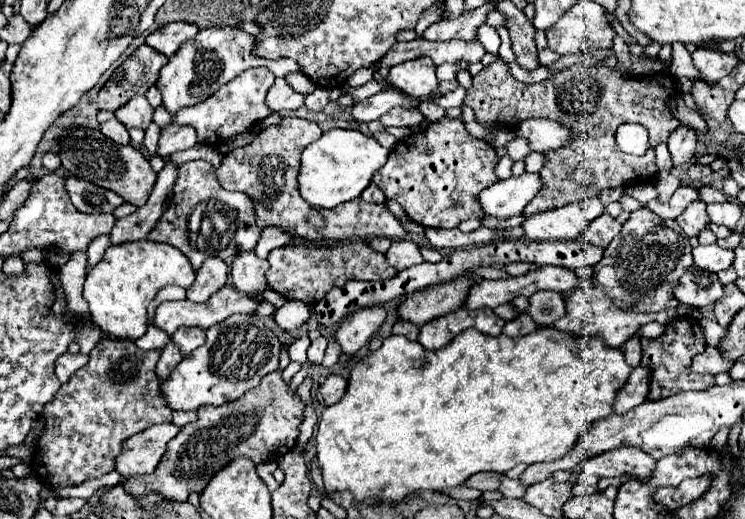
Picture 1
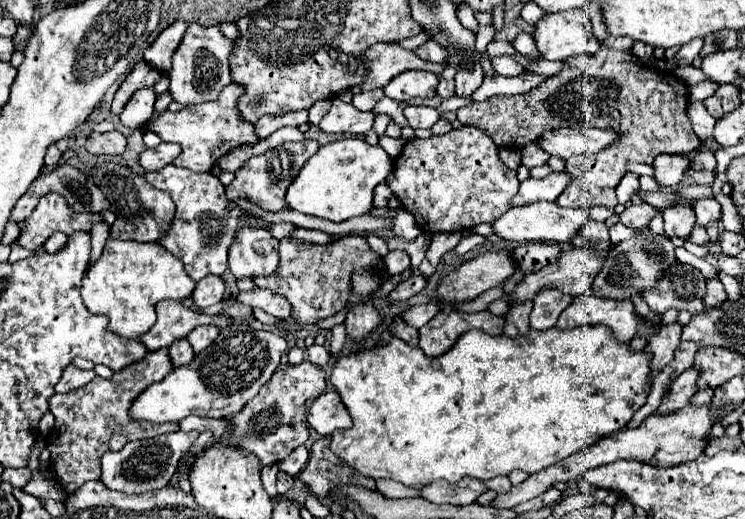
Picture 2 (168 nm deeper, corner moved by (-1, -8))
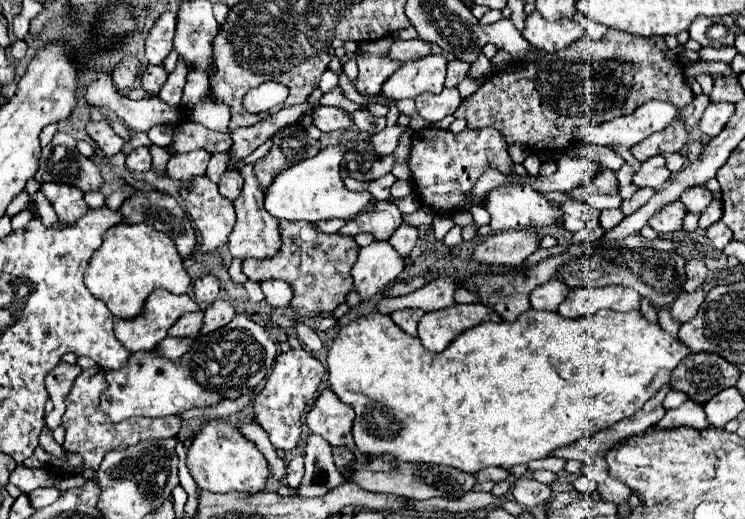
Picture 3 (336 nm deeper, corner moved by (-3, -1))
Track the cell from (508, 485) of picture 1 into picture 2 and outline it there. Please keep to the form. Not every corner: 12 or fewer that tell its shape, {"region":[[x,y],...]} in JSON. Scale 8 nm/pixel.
{"region":[[509,477],[487,481],[487,487],[501,495],[511,489]]}

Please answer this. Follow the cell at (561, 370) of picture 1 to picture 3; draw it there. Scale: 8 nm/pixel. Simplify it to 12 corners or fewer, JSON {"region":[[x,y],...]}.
{"region":[[527,310],[433,354],[343,326],[365,456],[475,474],[633,416],[689,348]]}

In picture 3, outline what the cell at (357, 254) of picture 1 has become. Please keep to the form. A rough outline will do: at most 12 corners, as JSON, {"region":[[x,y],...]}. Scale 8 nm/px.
{"region":[[279,222],[281,248],[243,260],[253,282],[291,284],[301,318],[353,288],[359,246],[315,224]]}

